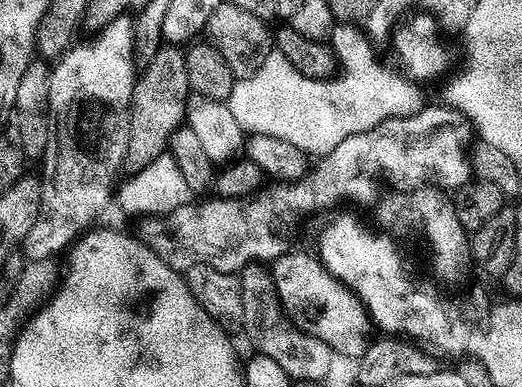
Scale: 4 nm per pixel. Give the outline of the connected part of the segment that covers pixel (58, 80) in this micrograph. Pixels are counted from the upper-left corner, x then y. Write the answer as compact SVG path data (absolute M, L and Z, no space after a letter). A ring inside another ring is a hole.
M121 16L113 22L108 22L104 29L95 35L93 42L82 42L72 44L55 59L55 66L51 71L56 73L56 78L50 76L50 86L70 86L69 93L76 94L76 98L84 98L84 94L96 94L96 98L104 98L104 102L112 102L112 106L124 106L124 102L132 102L132 88L138 77L134 63L134 51L132 49L132 23L133 19L128 16Z

